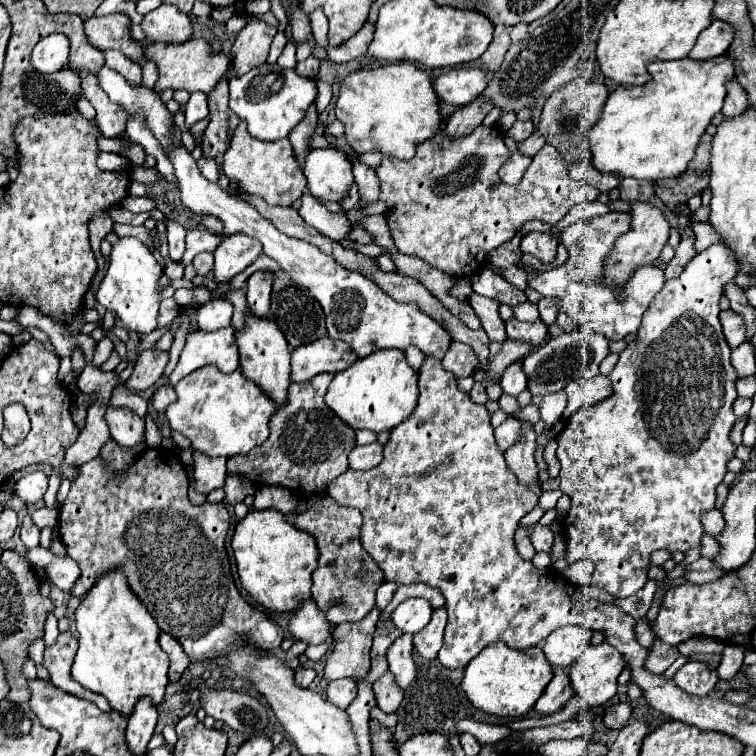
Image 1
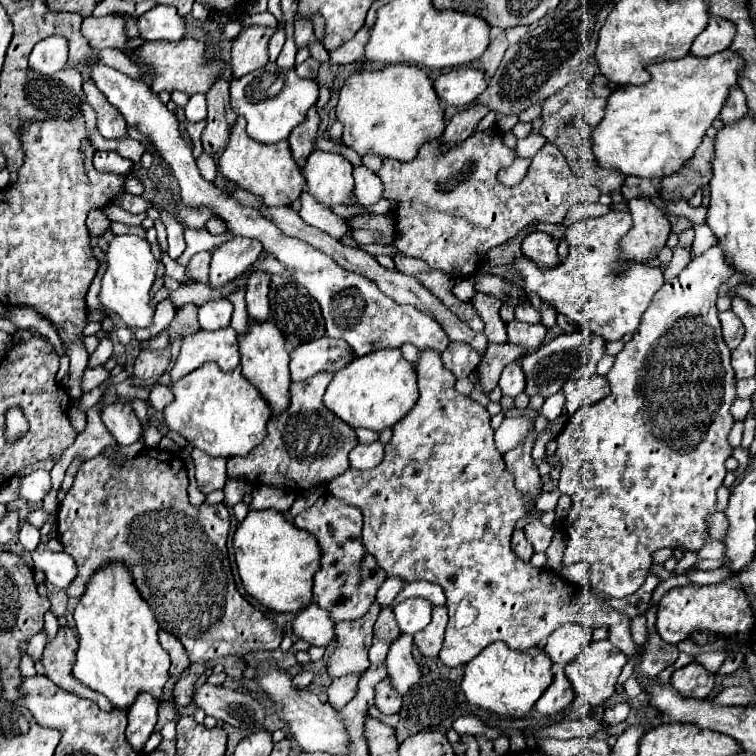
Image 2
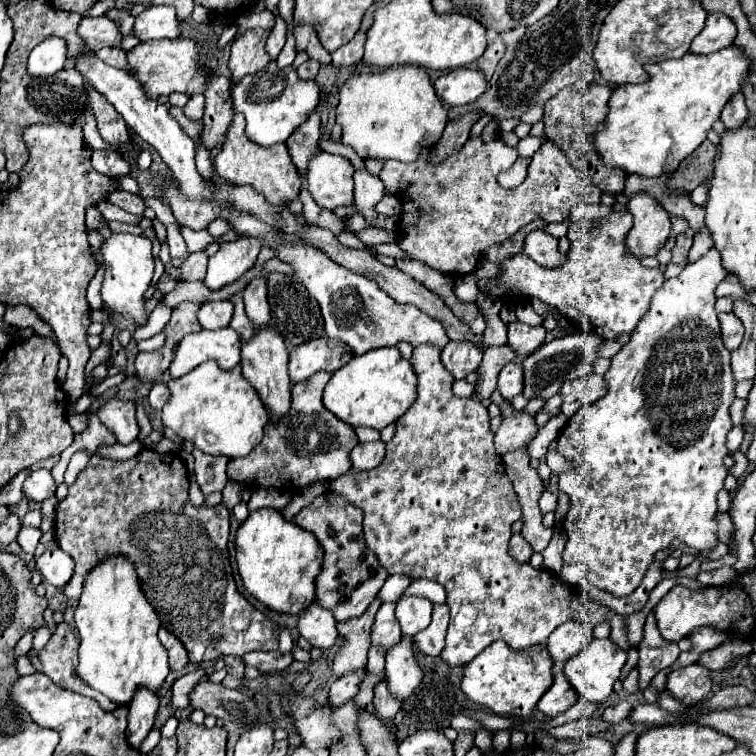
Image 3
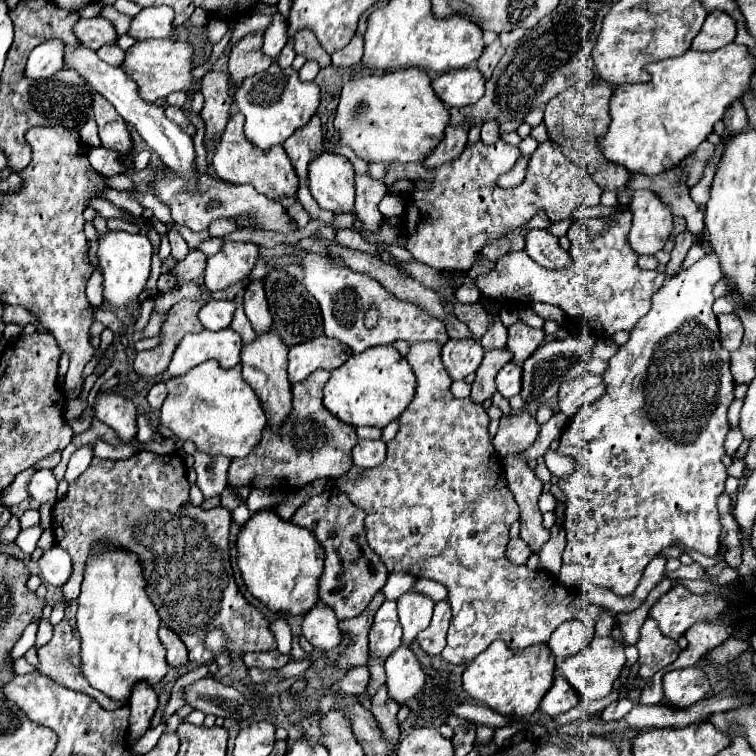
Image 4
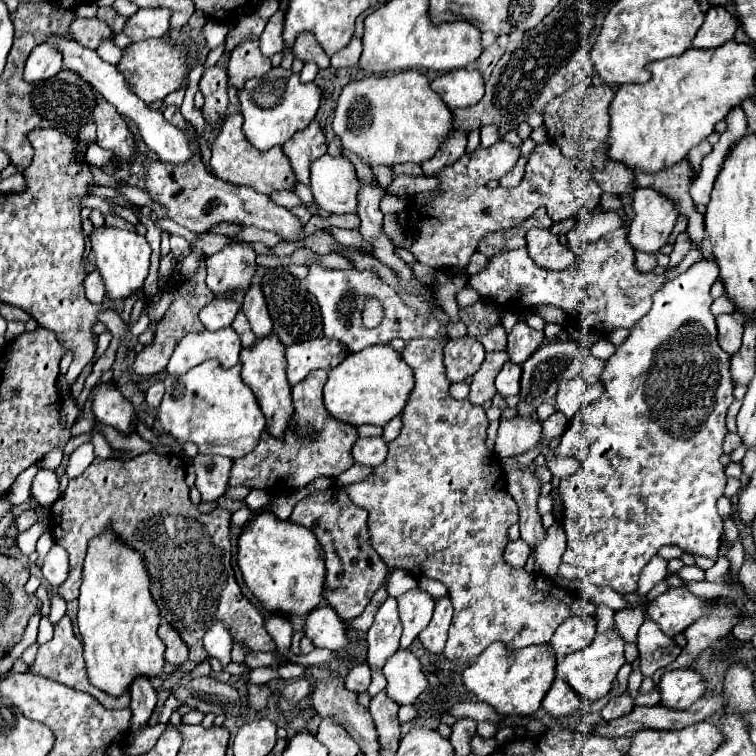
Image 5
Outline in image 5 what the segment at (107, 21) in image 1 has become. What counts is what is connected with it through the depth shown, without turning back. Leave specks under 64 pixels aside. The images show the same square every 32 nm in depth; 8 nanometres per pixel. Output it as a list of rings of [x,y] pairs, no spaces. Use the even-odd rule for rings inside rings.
[[[76,18],[70,24],[70,36],[84,48],[96,50],[102,38],[110,38],[112,30],[98,18]]]

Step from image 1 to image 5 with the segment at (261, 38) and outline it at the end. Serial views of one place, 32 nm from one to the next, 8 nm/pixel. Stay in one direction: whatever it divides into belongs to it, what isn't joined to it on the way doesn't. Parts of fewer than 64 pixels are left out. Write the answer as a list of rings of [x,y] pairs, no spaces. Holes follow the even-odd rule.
[[[258,38],[242,42],[230,52],[228,70],[226,70],[228,84],[232,88],[240,90],[246,84],[246,80],[256,78],[256,76],[264,76],[270,68],[272,68],[270,58],[258,50]]]

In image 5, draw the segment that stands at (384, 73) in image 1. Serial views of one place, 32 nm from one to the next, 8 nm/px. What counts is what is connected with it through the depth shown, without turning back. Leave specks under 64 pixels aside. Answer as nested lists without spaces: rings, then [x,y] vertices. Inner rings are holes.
[[[406,70],[392,76],[366,76],[362,80],[348,82],[334,110],[332,130],[342,140],[342,146],[356,154],[368,166],[396,166],[406,162],[422,164],[440,150],[444,140],[448,140],[450,132],[454,130],[454,116],[444,100],[440,100],[440,96],[430,88],[430,80],[426,74]]]

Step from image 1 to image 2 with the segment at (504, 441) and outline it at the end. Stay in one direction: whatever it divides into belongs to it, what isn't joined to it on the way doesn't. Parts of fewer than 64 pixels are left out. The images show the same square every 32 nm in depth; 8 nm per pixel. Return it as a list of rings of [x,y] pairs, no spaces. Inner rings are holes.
[[[528,416],[504,418],[504,422],[500,424],[500,428],[494,432],[496,448],[504,454],[504,452],[520,446],[522,440],[526,440],[532,430],[534,430],[534,422]]]

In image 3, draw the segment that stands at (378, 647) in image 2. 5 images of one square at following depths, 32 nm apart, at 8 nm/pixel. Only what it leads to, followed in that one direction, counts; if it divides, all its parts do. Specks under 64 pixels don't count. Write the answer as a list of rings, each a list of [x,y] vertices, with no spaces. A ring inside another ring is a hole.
[[[374,646],[370,648],[366,670],[372,672],[372,674],[382,674],[384,672],[384,652],[380,648],[374,648]]]

